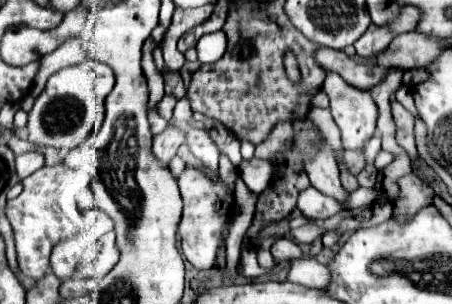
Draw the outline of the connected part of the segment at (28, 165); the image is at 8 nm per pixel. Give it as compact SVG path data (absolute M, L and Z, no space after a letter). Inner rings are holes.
M26 152L26 154L16 156L16 170L18 170L20 180L24 180L26 176L30 176L42 166L44 166L44 156L40 152Z

